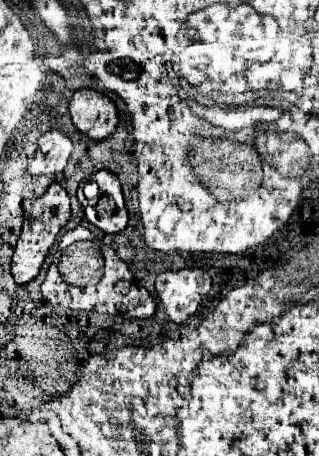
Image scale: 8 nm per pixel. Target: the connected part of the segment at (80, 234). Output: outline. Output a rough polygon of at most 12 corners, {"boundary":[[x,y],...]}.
{"boundary":[[86,227],[66,231],[58,245],[72,241],[96,241]]}

